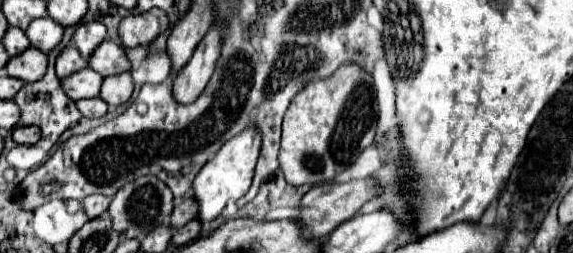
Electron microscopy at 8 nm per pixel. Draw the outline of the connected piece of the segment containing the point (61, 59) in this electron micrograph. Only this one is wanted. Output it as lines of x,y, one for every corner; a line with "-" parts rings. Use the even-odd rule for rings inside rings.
68,46
56,60
56,74
58,78
68,78
70,74
86,68
88,62
80,56
80,52
74,46

